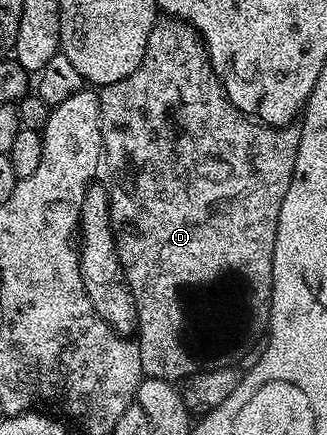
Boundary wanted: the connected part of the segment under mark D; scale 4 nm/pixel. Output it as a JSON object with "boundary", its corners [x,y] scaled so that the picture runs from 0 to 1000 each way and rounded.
{"boundary":[[[498,39],[477,51],[474,64],[456,76],[456,94],[443,103],[443,131],[431,140],[425,156],[394,177],[358,186],[346,195],[312,202],[300,211],[303,248],[309,251],[309,315],[315,317],[315,361],[312,382],[321,386],[321,423],[330,444],[330,471],[339,476],[339,522],[364,538],[364,559],[352,566],[364,586],[376,586],[376,605],[388,611],[388,632],[401,632],[401,664],[413,667],[413,687],[425,687],[425,724],[437,733],[434,747],[419,754],[419,786],[431,811],[431,848],[440,864],[453,871],[520,871],[526,876],[566,876],[584,862],[599,862],[618,853],[648,853],[679,844],[713,844],[740,837],[740,825],[807,786],[829,747],[829,667],[835,664],[835,572],[841,570],[841,538],[853,515],[853,492],[859,490],[859,462],[878,455],[878,437],[890,423],[890,409],[902,400],[902,372],[908,370],[908,343],[914,340],[917,294],[902,287],[872,292],[813,290],[731,255],[694,228],[682,209],[682,195],[670,179],[657,175],[657,161],[633,143],[633,113],[621,103],[621,92],[609,87],[606,71],[581,53],[563,53],[557,44],[532,39]]]}

